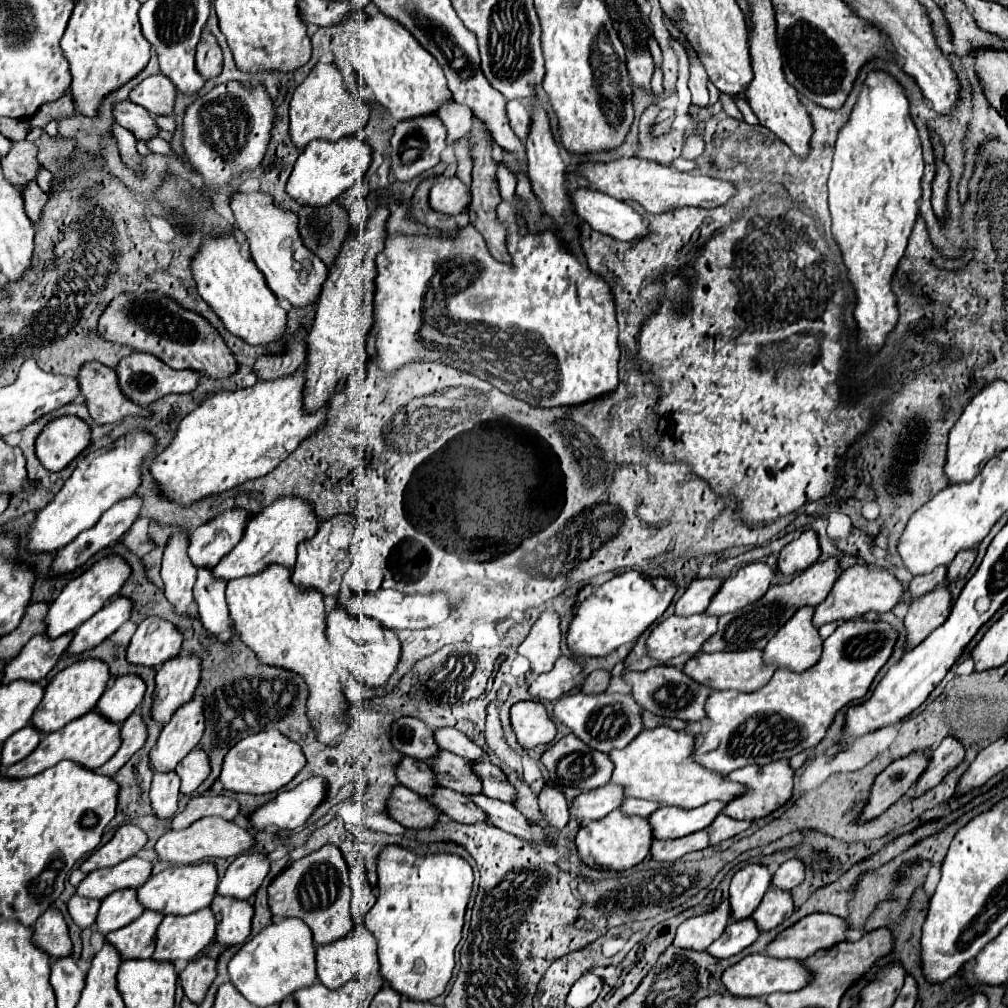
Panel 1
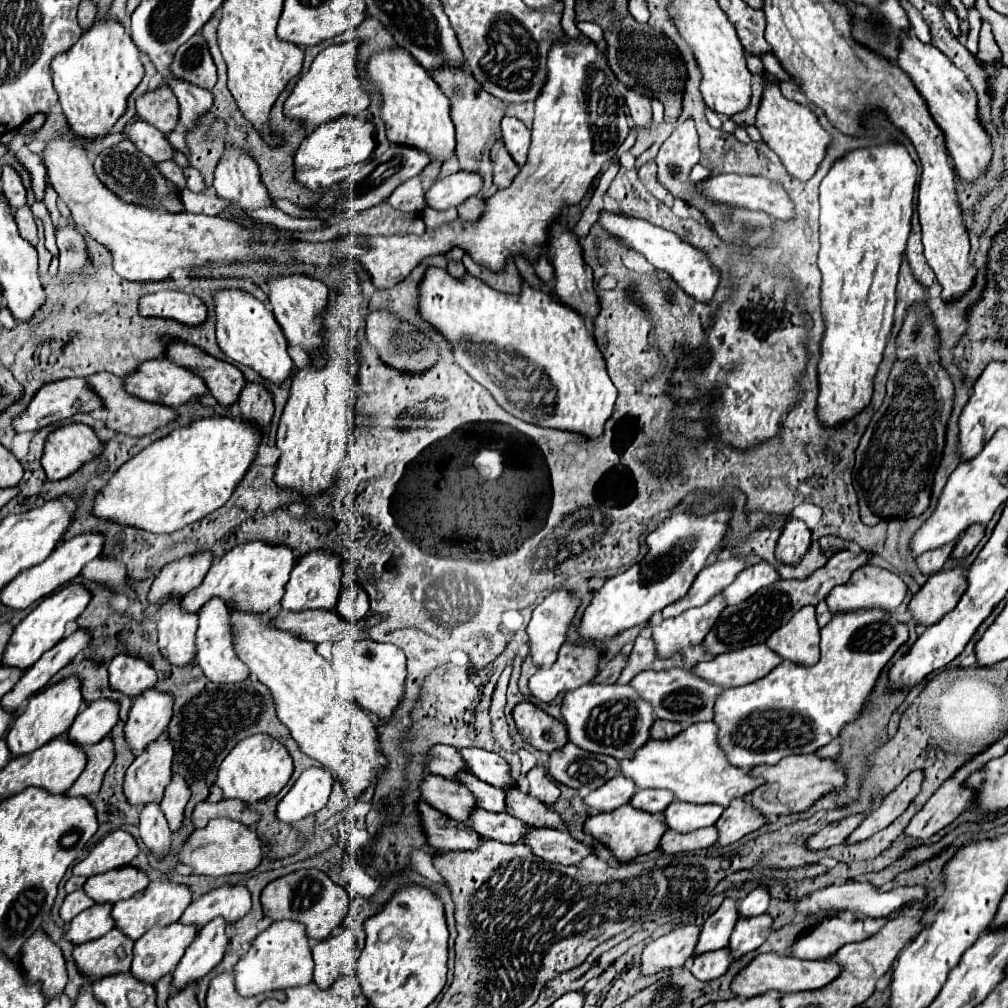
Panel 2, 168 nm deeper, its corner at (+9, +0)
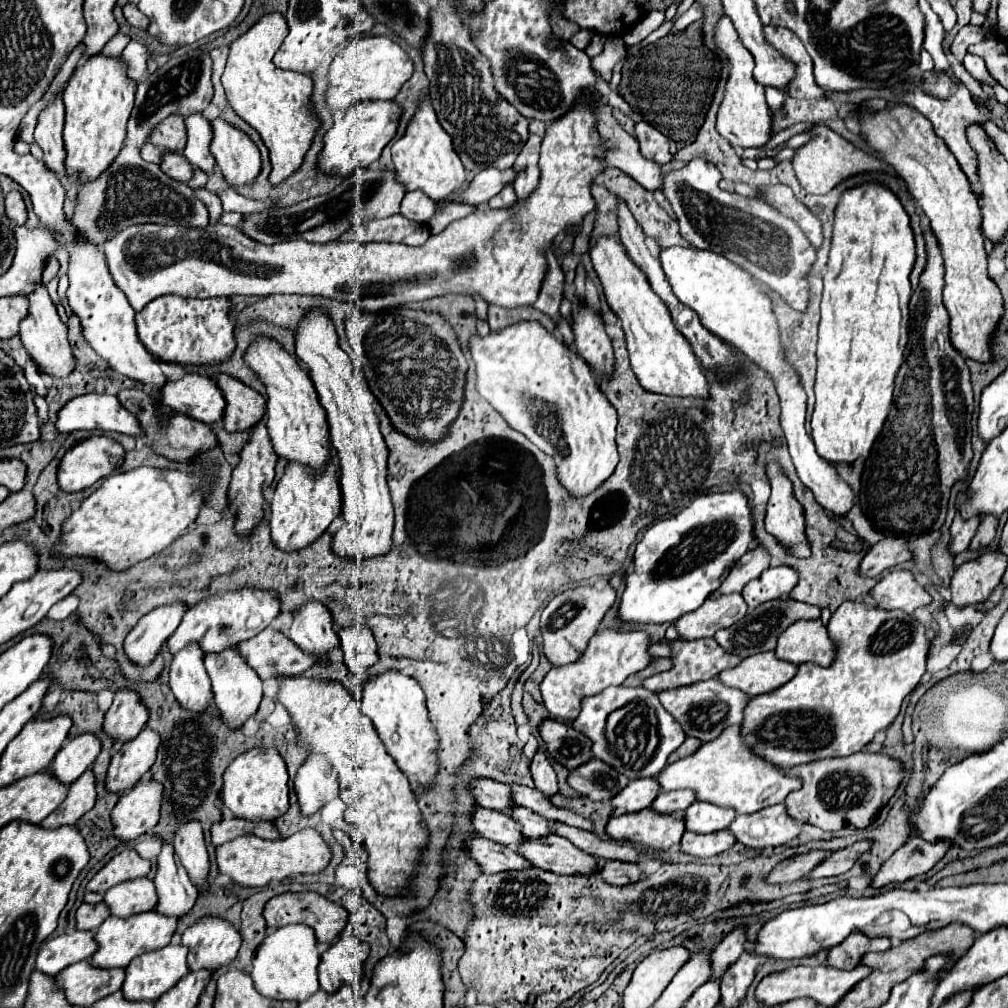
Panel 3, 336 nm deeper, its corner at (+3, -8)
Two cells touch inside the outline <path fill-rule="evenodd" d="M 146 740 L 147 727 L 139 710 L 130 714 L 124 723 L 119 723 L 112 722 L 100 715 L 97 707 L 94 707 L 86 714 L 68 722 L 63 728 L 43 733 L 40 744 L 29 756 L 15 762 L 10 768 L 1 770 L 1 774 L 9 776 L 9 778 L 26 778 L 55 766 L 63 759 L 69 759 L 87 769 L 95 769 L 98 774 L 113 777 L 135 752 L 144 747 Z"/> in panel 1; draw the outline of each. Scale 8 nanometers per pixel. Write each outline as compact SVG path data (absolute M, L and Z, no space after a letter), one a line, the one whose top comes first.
M94 707L86 714L68 722L63 728L43 733L40 744L29 756L15 762L10 768L1 770L1 774L9 776L9 778L26 778L55 766L63 759L78 762L87 769L97 769L119 750L122 743L121 728L121 723L108 720L105 716L100 715L97 707Z
M139 710L133 712L121 723L122 743L119 750L108 759L102 766L95 769L95 772L106 777L113 777L118 769L130 760L130 757L144 747L147 740L147 727Z

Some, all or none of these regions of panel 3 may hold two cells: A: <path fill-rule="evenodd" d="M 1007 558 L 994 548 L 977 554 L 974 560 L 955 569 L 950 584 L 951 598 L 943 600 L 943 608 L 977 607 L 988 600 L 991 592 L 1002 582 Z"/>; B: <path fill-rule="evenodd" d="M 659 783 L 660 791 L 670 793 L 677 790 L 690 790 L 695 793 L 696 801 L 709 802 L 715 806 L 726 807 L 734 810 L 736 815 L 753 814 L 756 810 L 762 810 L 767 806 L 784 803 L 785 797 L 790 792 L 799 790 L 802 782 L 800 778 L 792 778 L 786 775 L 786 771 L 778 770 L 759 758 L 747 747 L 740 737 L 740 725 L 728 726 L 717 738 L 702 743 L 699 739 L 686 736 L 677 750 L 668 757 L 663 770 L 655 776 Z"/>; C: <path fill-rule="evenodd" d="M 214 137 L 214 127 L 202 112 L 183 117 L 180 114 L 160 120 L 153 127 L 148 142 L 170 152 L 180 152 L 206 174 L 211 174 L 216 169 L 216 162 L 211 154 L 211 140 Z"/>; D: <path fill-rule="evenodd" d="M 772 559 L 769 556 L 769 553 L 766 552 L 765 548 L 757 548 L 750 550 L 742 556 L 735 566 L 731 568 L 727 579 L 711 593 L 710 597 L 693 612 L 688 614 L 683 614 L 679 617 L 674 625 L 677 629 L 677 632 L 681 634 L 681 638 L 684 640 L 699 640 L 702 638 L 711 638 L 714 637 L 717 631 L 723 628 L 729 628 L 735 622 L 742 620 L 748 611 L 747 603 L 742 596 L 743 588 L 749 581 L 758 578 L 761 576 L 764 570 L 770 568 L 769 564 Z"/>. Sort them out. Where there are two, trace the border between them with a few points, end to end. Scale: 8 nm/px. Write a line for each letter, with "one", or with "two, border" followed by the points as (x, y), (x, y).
A: one
B: two, border (702, 743), (689, 755), (668, 763)
C: two, border (184, 117), (183, 122), (187, 138), (183, 152)
D: two, border (741, 593), (732, 592), (710, 597)

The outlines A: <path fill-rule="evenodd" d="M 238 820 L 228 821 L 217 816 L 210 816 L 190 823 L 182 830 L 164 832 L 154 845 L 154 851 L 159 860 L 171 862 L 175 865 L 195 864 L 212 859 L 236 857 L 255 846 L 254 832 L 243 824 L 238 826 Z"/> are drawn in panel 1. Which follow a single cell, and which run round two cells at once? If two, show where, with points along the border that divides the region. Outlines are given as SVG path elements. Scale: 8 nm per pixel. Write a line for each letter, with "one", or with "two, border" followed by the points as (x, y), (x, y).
A: one

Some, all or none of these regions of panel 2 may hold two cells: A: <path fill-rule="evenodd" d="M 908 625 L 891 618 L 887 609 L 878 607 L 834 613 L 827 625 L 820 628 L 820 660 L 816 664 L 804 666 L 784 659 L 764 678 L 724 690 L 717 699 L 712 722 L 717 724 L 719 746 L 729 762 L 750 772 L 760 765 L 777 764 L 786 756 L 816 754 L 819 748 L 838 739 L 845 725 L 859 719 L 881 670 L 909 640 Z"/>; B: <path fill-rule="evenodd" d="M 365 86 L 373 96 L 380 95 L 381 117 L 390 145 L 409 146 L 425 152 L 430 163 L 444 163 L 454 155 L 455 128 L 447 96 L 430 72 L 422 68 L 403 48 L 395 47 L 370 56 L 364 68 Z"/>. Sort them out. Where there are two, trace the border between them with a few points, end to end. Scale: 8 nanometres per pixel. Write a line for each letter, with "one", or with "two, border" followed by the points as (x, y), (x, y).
A: one
B: one

